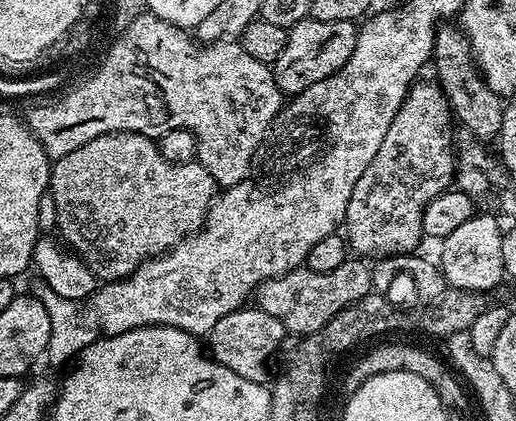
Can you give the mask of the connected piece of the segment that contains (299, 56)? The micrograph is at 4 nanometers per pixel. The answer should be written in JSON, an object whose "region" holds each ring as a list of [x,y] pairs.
{"region":[[[313,16],[300,20],[300,24],[290,27],[288,44],[284,44],[284,52],[280,52],[280,60],[272,63],[274,79],[283,95],[293,96],[304,92],[304,88],[312,88],[312,84],[320,84],[328,76],[332,76],[352,56],[352,48],[356,48],[356,26],[354,22],[340,20],[316,20]]]}

